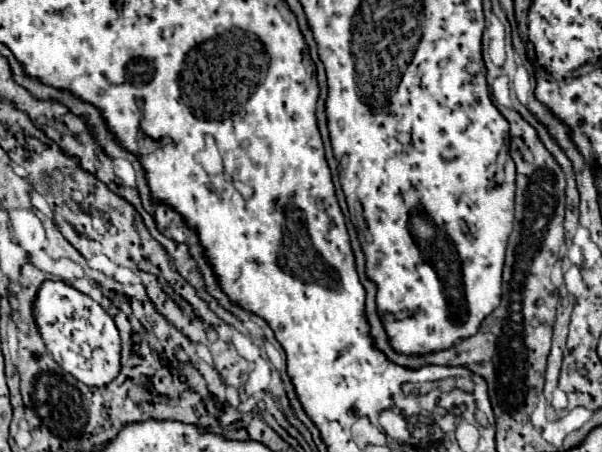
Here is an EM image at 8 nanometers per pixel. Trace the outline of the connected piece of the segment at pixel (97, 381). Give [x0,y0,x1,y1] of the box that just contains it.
[35,281,121,387]

